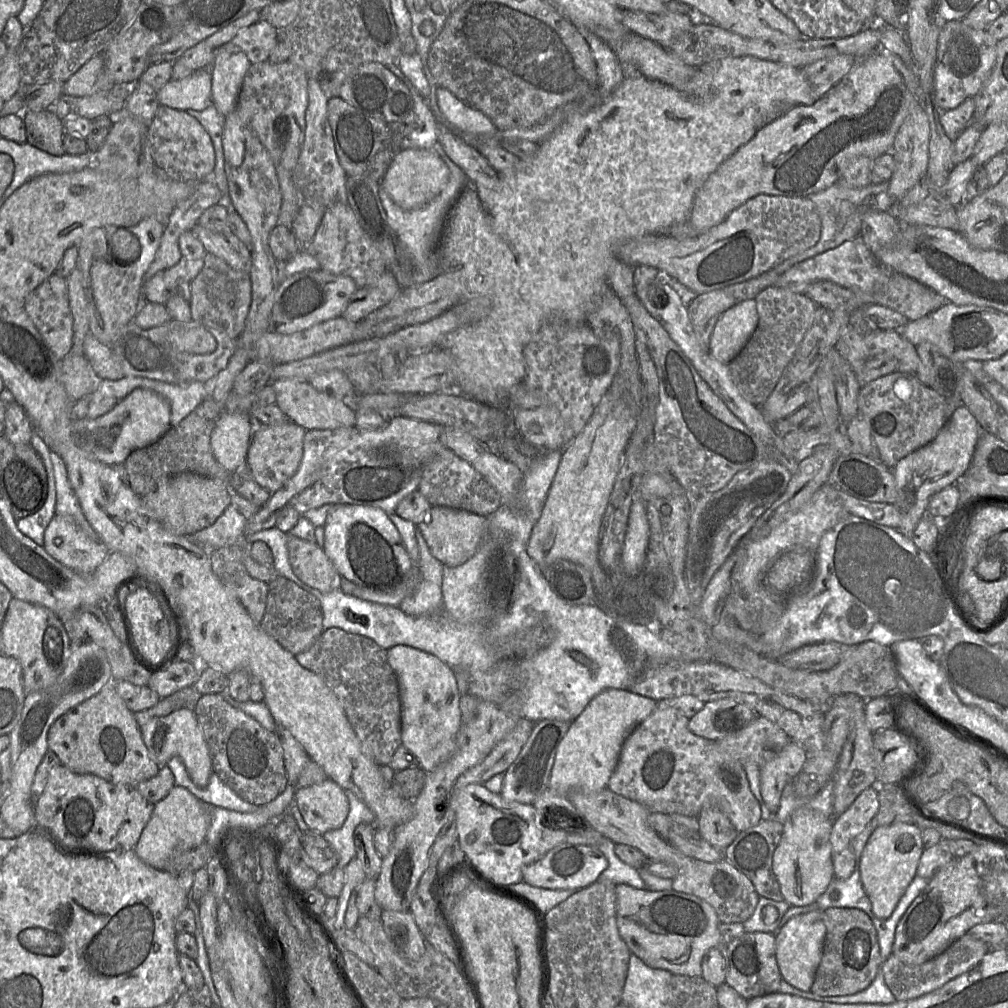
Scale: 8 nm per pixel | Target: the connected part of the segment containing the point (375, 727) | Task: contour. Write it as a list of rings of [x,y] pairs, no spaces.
[[[330,628],[320,636],[313,672],[324,680],[339,700],[362,751],[375,764],[389,766],[402,740],[399,686],[388,662],[387,650],[367,637]]]

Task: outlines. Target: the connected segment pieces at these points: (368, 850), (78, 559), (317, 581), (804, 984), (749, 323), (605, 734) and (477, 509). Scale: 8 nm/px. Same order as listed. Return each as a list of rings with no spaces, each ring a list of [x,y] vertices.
[[[361,823],[354,830],[356,858],[360,860],[367,879],[377,880],[382,858],[374,846],[375,825]]]
[[[57,514],[45,529],[43,546],[56,561],[81,574],[93,572],[110,553],[73,521]]]
[[[289,536],[287,548],[292,570],[304,584],[323,593],[341,590],[341,575],[315,542]]]
[[[814,910],[790,918],[777,930],[775,937],[776,961],[783,979],[800,990],[811,991],[826,937],[822,911]]]
[[[755,300],[742,301],[718,318],[709,340],[709,354],[730,363],[744,348],[758,325]]]
[[[606,689],[597,694],[571,722],[557,749],[548,788],[567,797],[574,789],[608,789],[624,741],[658,707],[658,701],[623,689]]]
[[[451,450],[438,454],[422,470],[417,492],[432,506],[464,510],[473,514],[488,516],[501,507],[510,508],[501,502],[497,491],[465,460]]]

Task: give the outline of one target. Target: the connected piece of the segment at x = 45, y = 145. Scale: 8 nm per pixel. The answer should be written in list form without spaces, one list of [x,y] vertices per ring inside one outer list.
[[[52,109],[24,111],[27,143],[54,156],[65,154],[63,120]]]

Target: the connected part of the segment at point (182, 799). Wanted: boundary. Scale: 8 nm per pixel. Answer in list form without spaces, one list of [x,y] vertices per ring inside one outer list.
[[[175,785],[166,797],[154,805],[152,816],[134,848],[136,855],[153,868],[169,871],[169,862],[172,860],[172,857],[183,851],[195,848],[205,841],[211,824],[211,807],[217,806],[203,802],[186,788]]]

